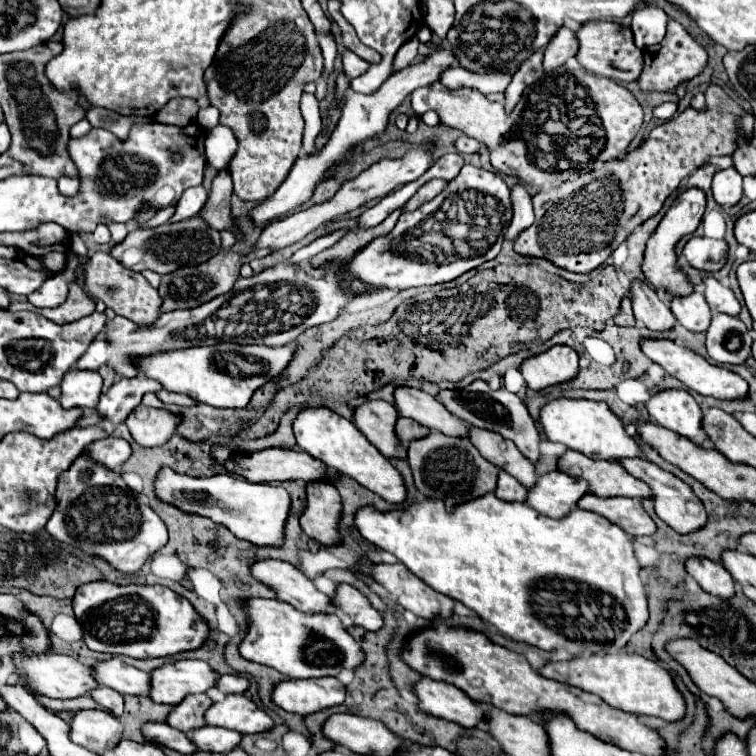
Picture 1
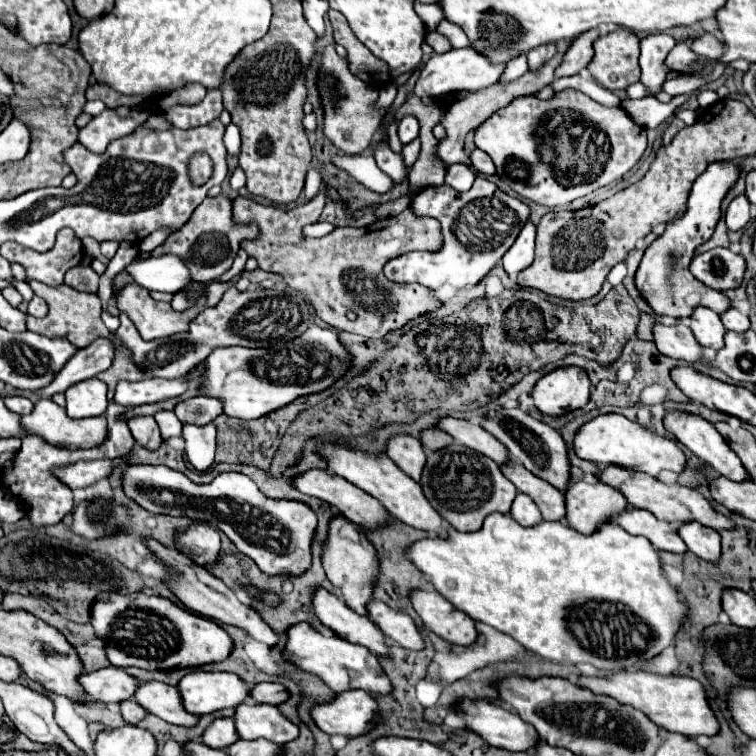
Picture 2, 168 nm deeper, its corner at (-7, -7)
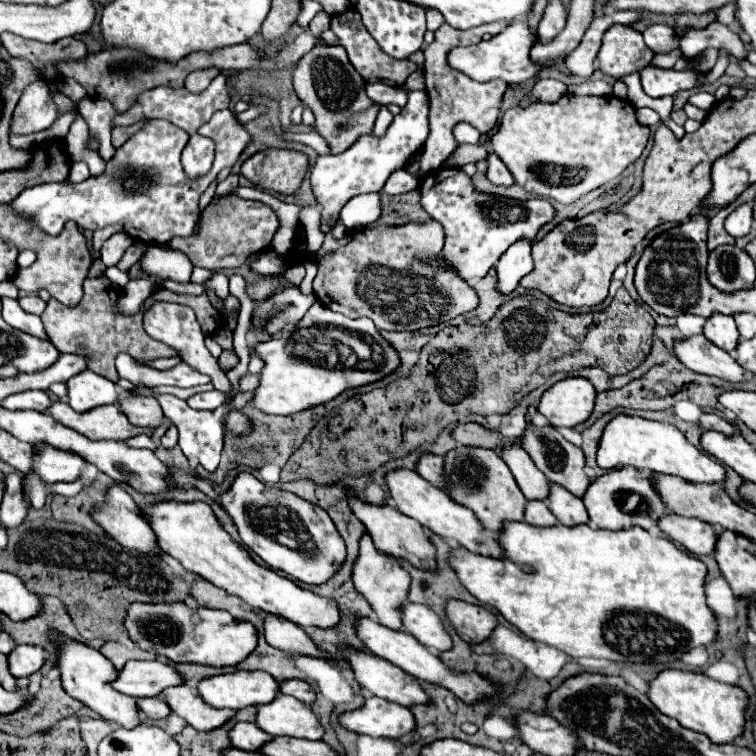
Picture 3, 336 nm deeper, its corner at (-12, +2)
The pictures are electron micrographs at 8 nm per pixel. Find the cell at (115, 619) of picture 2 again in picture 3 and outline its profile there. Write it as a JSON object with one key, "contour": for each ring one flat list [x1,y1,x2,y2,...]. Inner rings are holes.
{"contour":[[130,605,126,629,140,649,156,649,174,663,200,663,210,667,236,667,258,645,258,633,252,623,238,621,226,611,190,609,186,605]]}

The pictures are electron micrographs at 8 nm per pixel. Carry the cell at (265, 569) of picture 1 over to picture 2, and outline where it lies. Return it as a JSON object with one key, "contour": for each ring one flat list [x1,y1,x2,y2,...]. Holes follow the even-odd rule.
{"contour":[[315,588,311,596,311,606,315,616,337,636,361,644,377,656,387,656,387,642,385,636,377,630,377,626,367,616,359,616,343,600,335,598,325,588]]}

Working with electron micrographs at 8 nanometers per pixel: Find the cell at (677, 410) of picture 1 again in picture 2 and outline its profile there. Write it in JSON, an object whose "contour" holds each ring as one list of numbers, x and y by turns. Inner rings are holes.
{"contour":[[669,410,669,412,665,414,665,418,663,418,663,424,665,424,665,430,667,430,667,432,671,432,671,434,673,434,681,444,685,444,701,462,709,464,709,466,715,468,719,474,723,474,723,476,727,476,729,480,735,480,735,482,749,478,749,474,747,474,747,470,743,468,743,464,741,464,741,460,737,458,737,454,727,446,727,442,723,440,723,436,717,432,717,428,715,428,709,420,705,420,705,418,697,416,697,414,691,414,691,412,687,414,687,412,681,412,681,410]]}

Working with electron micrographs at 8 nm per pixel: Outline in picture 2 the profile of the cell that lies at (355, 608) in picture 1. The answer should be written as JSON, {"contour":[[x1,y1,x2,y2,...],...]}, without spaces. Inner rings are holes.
{"contour":[[371,600,367,604,367,614,369,614,369,620,375,622,375,626,391,642,395,642,407,650,423,648,423,638,415,626,415,622,407,614,395,612,385,602,379,602,379,600]]}

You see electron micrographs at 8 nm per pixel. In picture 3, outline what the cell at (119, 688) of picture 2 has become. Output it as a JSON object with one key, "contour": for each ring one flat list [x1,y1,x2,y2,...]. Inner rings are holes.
{"contour":[[128,661,126,667,118,673,114,687,134,699,142,697,160,697,164,689,182,685,184,675,178,673,172,665,160,661]]}

